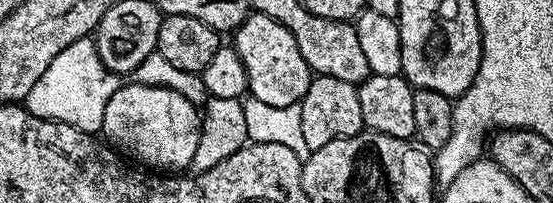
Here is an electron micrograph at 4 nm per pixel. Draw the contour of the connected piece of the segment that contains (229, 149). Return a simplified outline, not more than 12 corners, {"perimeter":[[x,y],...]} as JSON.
{"perimeter":[[157,52],[133,81],[164,86],[203,107],[189,167],[210,171],[247,143],[239,99],[210,97],[201,75]]}

